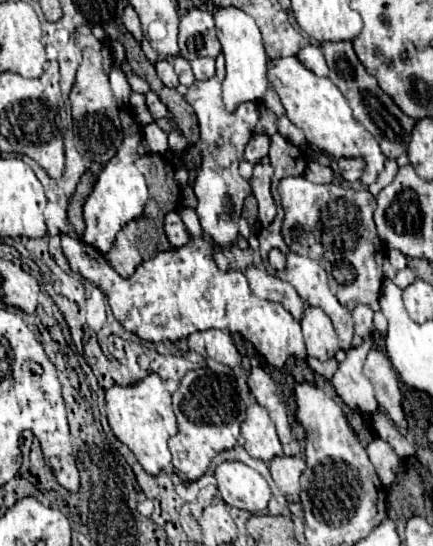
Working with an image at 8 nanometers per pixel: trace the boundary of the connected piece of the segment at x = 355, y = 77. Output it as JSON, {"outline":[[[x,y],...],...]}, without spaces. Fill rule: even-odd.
{"outline":[[[324,42],[320,48],[322,48],[326,64],[330,68],[328,78],[340,88],[340,92],[348,100],[348,104],[354,112],[354,118],[358,118],[358,122],[362,122],[362,126],[366,126],[366,130],[378,140],[380,150],[386,154],[386,158],[398,158],[400,154],[404,154],[408,150],[410,132],[412,132],[416,120],[406,116],[392,102],[392,98],[382,92],[376,78],[370,76],[366,72],[366,68],[362,66],[362,62],[358,60],[358,56],[352,48],[352,42]]]}

